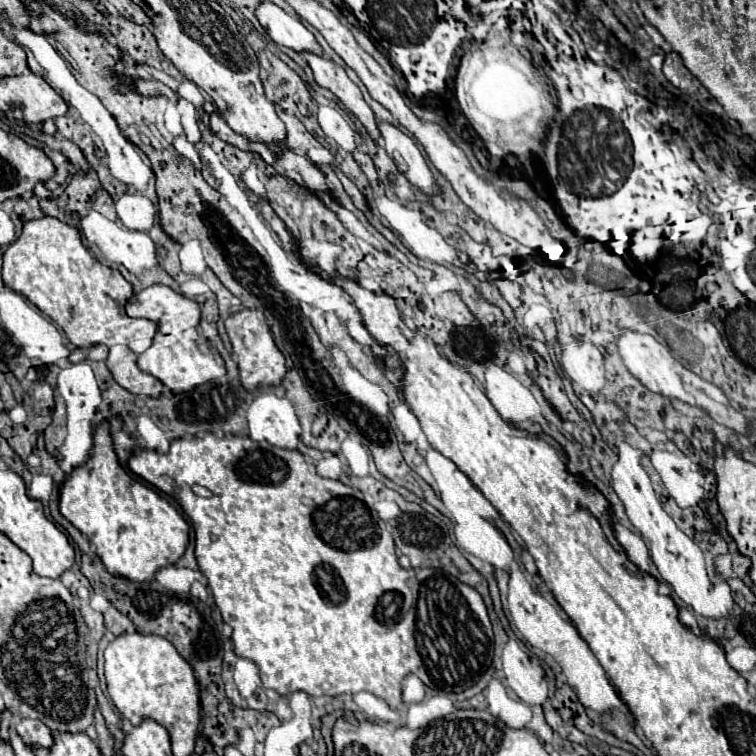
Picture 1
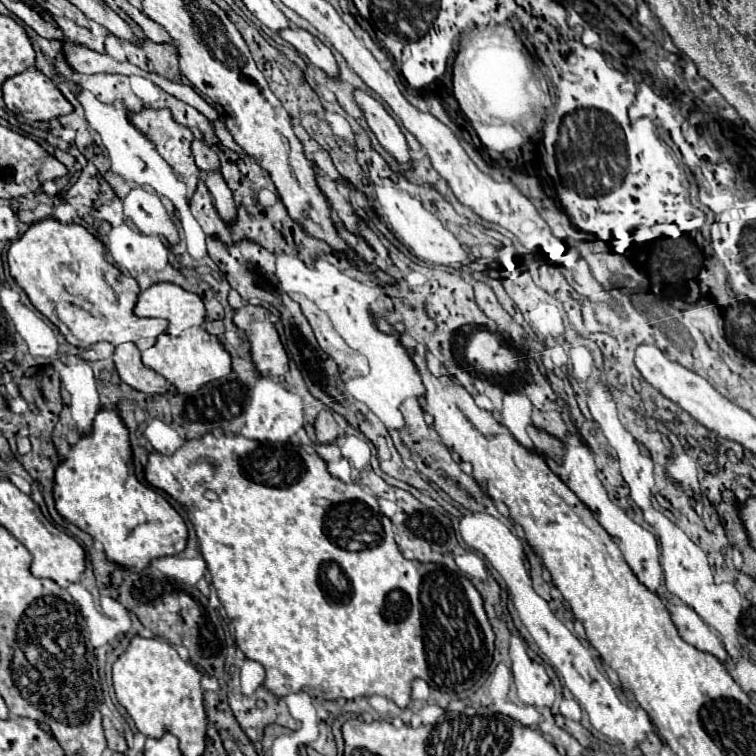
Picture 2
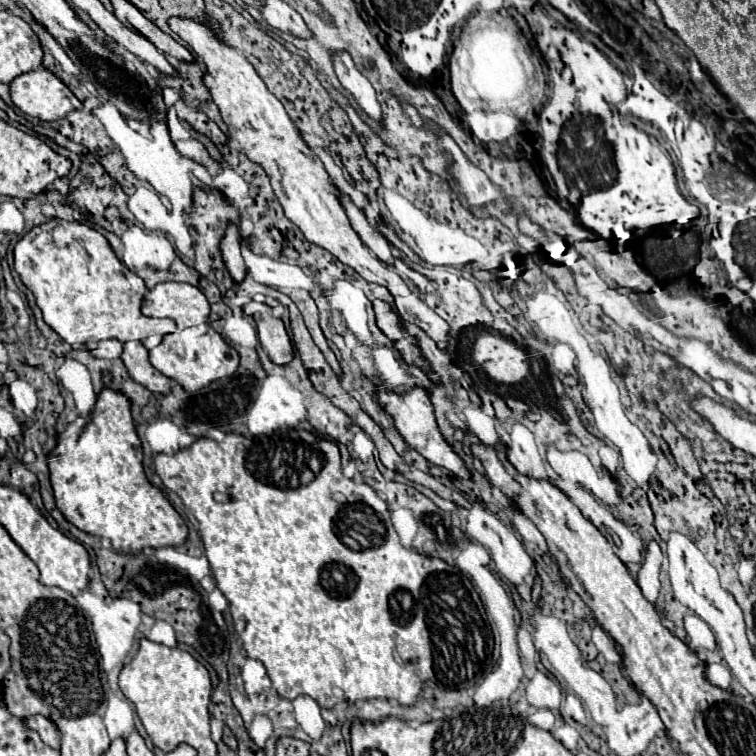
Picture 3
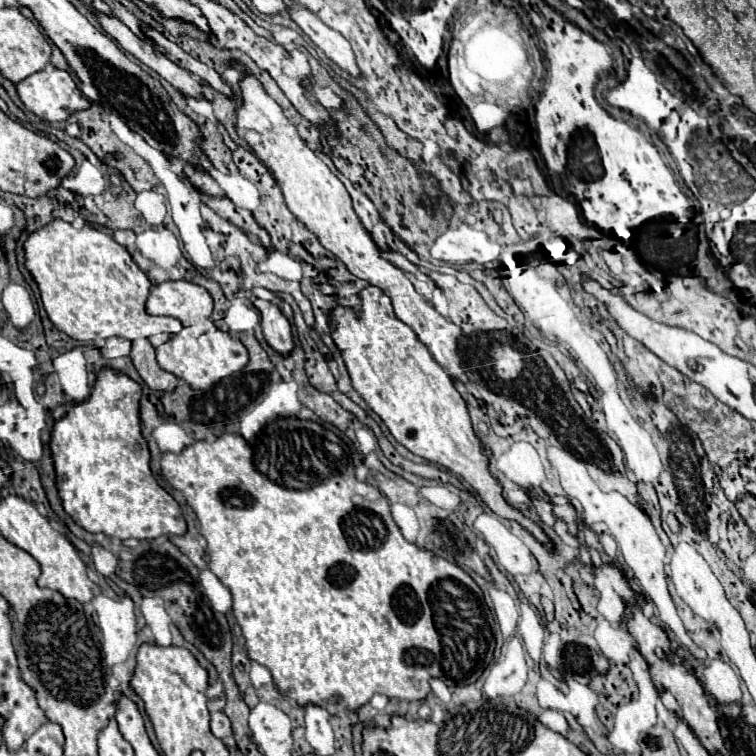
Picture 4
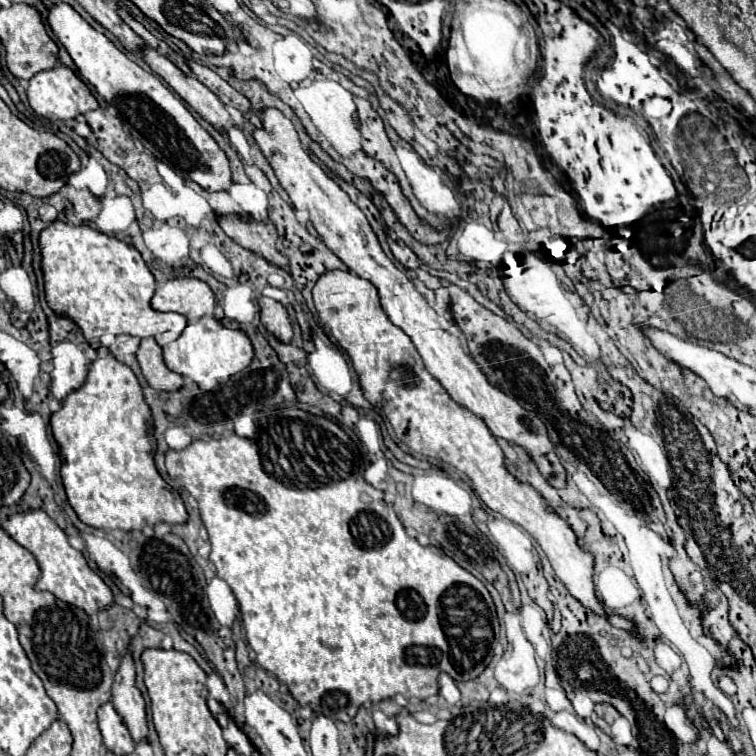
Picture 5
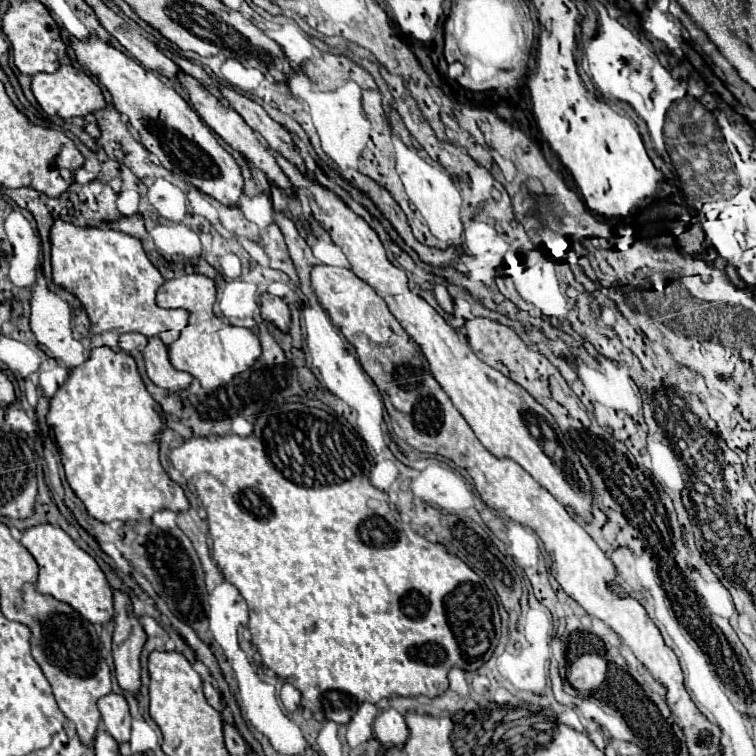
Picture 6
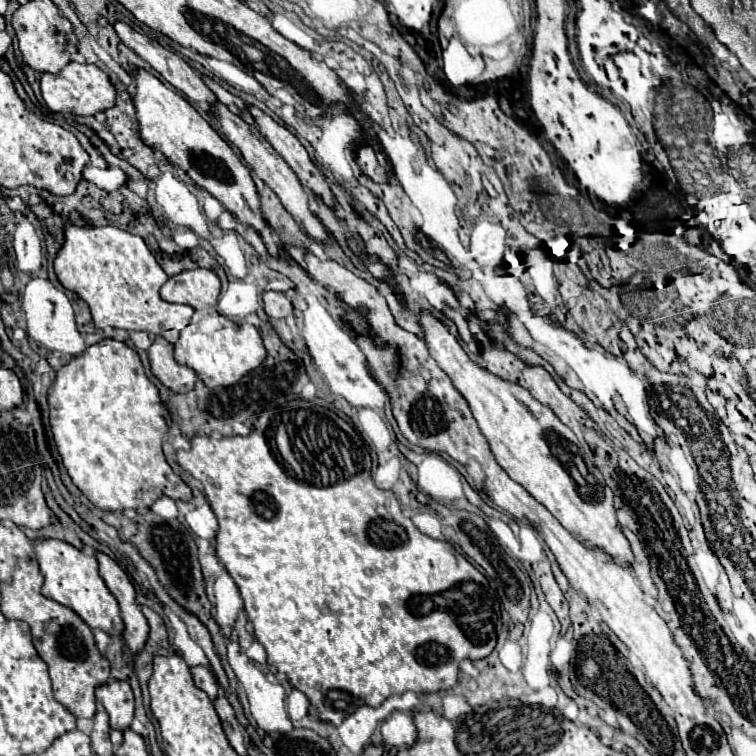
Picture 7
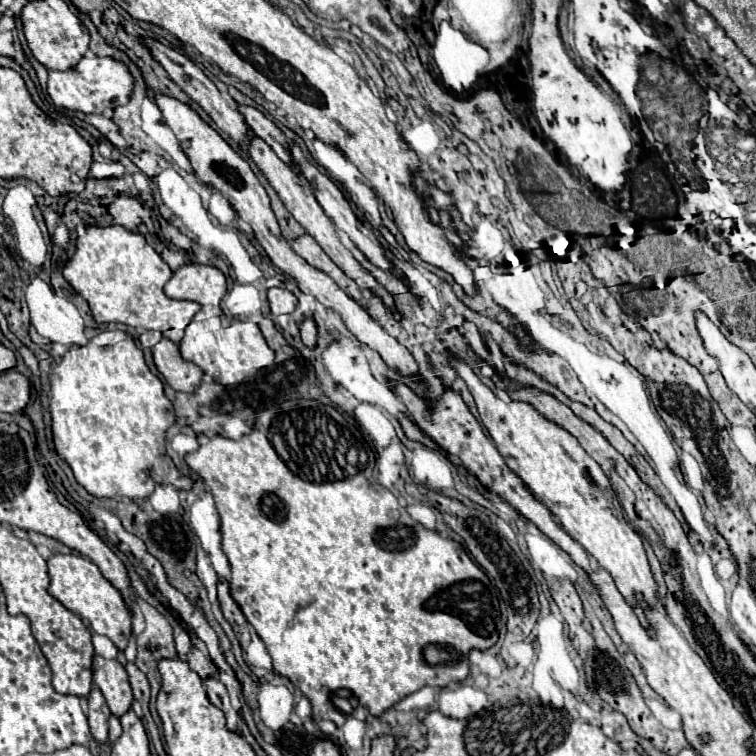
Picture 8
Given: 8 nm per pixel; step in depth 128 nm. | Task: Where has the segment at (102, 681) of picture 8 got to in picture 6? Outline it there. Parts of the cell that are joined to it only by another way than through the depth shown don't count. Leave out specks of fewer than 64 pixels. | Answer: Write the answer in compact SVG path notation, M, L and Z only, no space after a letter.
M110 692L108 696L102 696L98 700L98 710L102 714L102 724L104 730L118 742L128 742L130 740L130 710L122 694Z

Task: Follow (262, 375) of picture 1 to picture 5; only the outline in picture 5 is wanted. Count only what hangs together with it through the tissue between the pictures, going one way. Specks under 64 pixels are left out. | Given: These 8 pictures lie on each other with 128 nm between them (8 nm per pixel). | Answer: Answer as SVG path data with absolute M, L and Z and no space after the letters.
M258 296L258 304L260 304L260 320L266 326L266 330L270 334L274 334L280 342L290 342L292 340L292 326L290 326L290 318L286 308L266 296Z

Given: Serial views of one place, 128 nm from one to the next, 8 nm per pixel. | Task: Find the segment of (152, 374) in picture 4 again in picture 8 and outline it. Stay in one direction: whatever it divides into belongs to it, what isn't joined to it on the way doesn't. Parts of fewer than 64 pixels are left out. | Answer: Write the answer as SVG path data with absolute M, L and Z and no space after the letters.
M162 338L154 348L152 348L152 354L154 354L154 364L158 368L158 372L164 376L164 380L178 392L194 392L198 386L200 386L200 380L204 376L204 372L184 360L180 356L180 350L178 346L168 340L168 338Z

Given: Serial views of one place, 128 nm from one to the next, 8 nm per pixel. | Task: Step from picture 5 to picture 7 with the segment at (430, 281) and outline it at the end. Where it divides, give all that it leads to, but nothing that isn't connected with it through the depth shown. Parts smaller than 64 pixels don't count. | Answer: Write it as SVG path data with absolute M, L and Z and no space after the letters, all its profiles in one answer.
M445 305L443 309L443 313L448 319L452 319L454 324L457 327L459 337L462 338L462 340L466 343L469 343L469 341L473 341L474 338L468 328L468 324L466 319L460 314L454 311L451 307L448 305Z

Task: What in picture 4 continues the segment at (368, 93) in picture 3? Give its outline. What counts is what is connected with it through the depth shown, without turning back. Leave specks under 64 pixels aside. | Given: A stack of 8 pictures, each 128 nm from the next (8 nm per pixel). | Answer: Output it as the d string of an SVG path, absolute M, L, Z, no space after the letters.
M290 6L290 18L302 28L302 32L344 72L348 72L350 76L360 76L360 70L356 66L356 58L354 58L354 52L348 44L348 40L328 28L322 20L318 20L318 16L314 16L312 12L306 12L306 8L302 6Z

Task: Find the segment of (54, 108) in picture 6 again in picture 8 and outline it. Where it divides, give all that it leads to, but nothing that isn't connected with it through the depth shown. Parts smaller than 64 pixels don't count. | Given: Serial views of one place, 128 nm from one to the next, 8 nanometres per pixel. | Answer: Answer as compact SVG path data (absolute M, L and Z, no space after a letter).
M84 56L72 70L52 70L48 74L48 94L52 102L60 108L84 112L84 114L102 114L106 108L124 106L132 94L132 76L128 68L114 58Z

